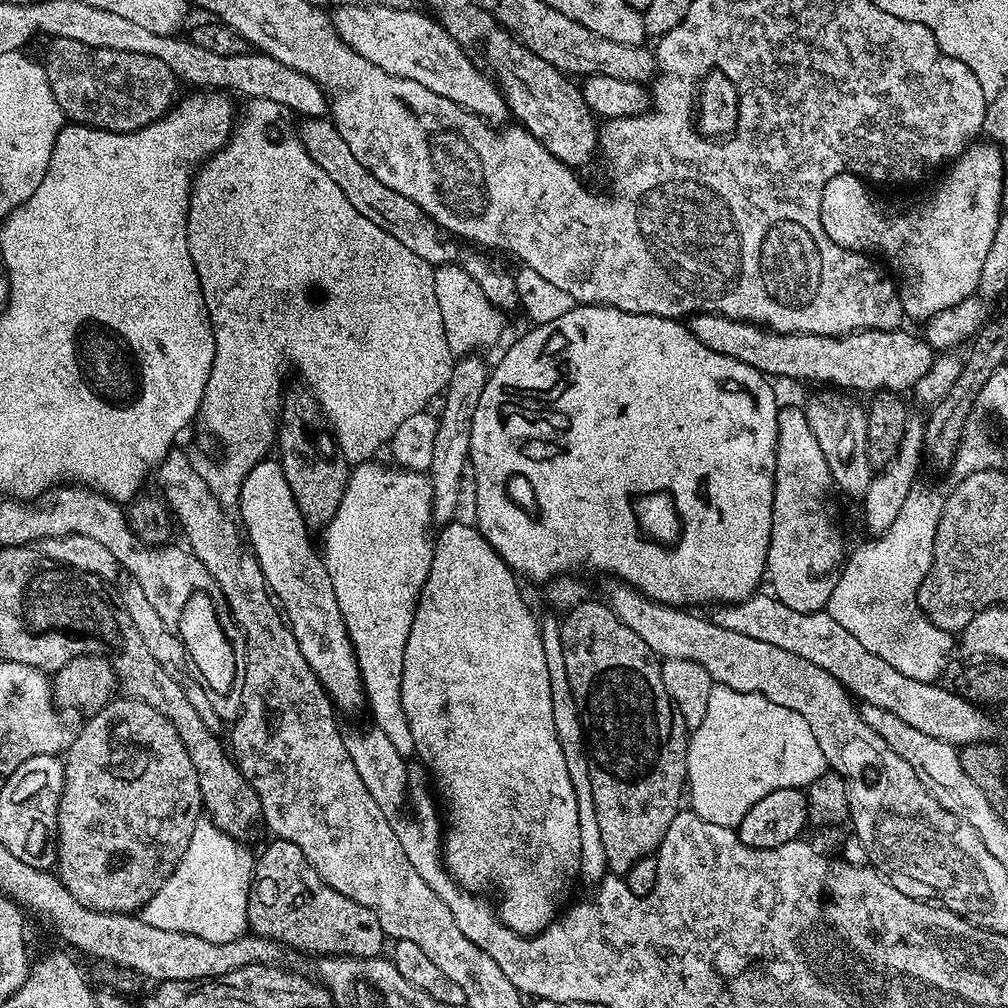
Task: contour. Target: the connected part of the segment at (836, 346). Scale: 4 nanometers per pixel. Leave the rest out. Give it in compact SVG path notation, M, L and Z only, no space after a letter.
M709 312L693 315L687 321L687 326L694 334L694 338L698 338L698 342L702 342L702 346L706 346L718 354L738 358L738 362L746 362L752 368L763 372L765 377L785 376L788 380L821 380L824 386L835 386L837 389L851 390L853 393L877 394L882 391L907 393L928 372L934 359L934 349L927 343L923 335L916 333L915 336L912 332L904 332L905 330L891 332L890 330L867 328L861 332L849 332L846 336L774 332L767 326L749 324L747 320L735 320Z

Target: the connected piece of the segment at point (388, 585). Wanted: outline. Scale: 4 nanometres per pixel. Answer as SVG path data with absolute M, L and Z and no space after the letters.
M365 462L351 469L346 494L342 494L342 502L334 518L322 532L322 557L357 658L366 708L372 711L371 723L382 730L386 738L390 738L398 754L411 757L416 747L414 734L410 734L410 726L402 710L402 662L406 654L406 638L410 638L410 626L414 622L416 603L430 574L434 547L432 481L423 472L411 472L397 466L387 468L384 464L376 463Z

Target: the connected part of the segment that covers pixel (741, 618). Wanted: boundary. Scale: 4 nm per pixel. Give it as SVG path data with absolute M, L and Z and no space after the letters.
M753 594L737 604L722 604L711 613L710 618L718 626L726 626L726 630L735 630L737 634L746 634L749 638L758 638L761 642L770 642L770 646L778 646L781 650L790 650L790 654L798 654L798 658L806 658L806 662L814 662L814 666L822 666L826 674L830 674L857 701L874 706L882 706L882 710L890 710L890 714L902 718L922 734L930 734L947 744L963 746L965 744L982 744L997 739L996 724L987 716L983 707L971 704L959 691L943 688L943 683L918 682L914 678L906 678L899 670L894 670L890 662L878 658L878 654L870 654L850 630L838 626L827 611L799 612L790 610L790 606L782 606L771 594Z

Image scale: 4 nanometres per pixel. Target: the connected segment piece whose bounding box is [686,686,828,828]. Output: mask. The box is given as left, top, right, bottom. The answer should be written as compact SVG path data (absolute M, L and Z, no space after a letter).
M718 689L710 690L710 702L706 706L706 718L702 718L702 726L691 733L688 741L688 782L687 791L692 796L691 811L697 812L706 822L714 822L718 826L736 828L742 822L746 810L754 806L766 794L774 794L774 790L783 788L807 789L828 768L826 758L822 754L822 746L806 726L802 736L776 740L772 746L756 746L751 738L722 738L714 724Z

